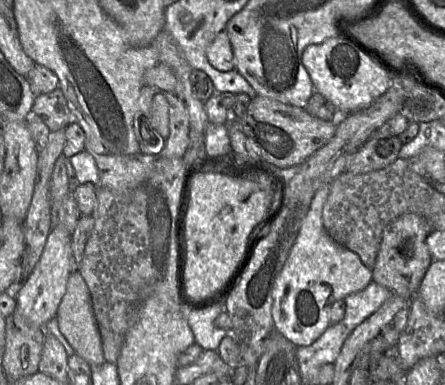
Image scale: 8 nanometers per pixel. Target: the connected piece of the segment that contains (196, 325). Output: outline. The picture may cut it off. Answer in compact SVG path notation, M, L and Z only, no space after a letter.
M214 305L203 310L187 310L187 322L194 335L195 343L200 345L204 350L214 350L229 333L214 324L215 319L224 311L224 306Z

